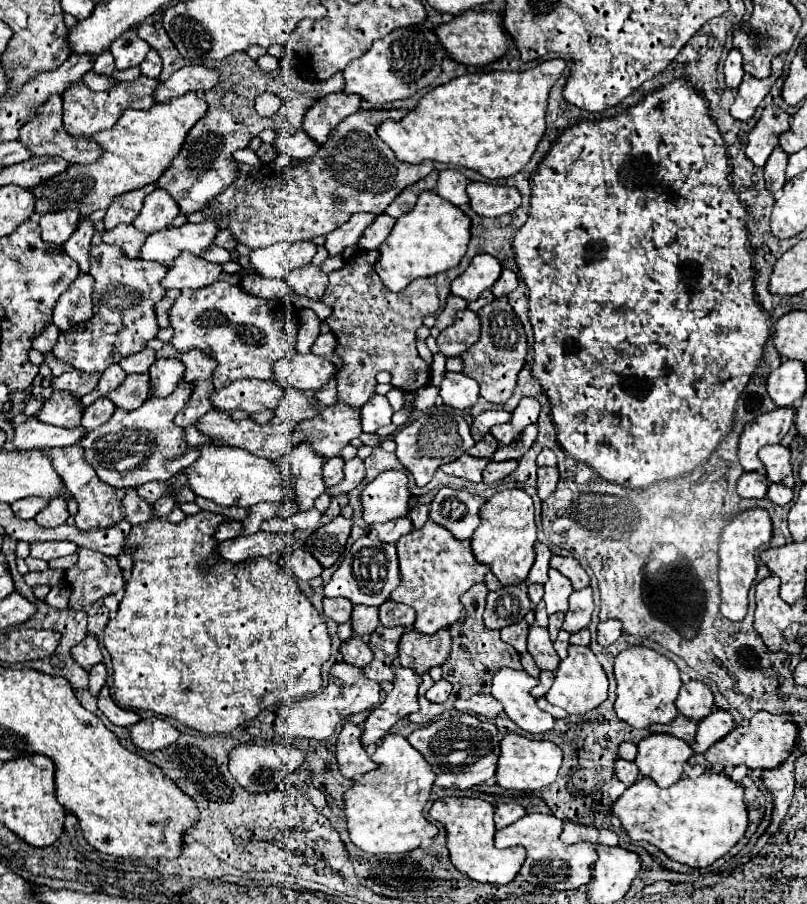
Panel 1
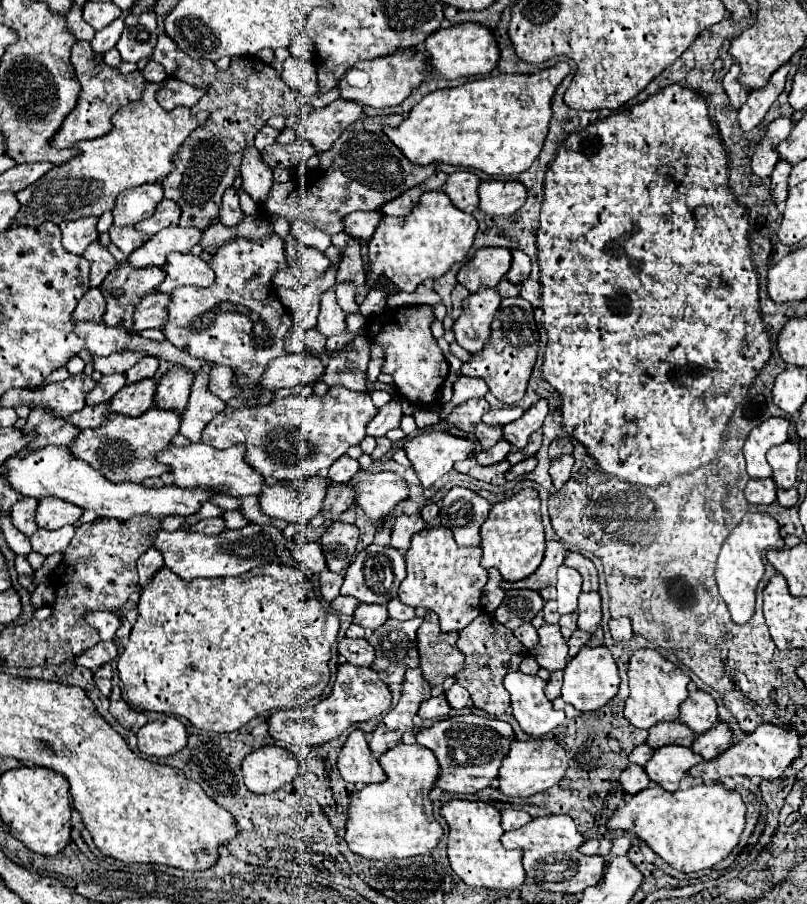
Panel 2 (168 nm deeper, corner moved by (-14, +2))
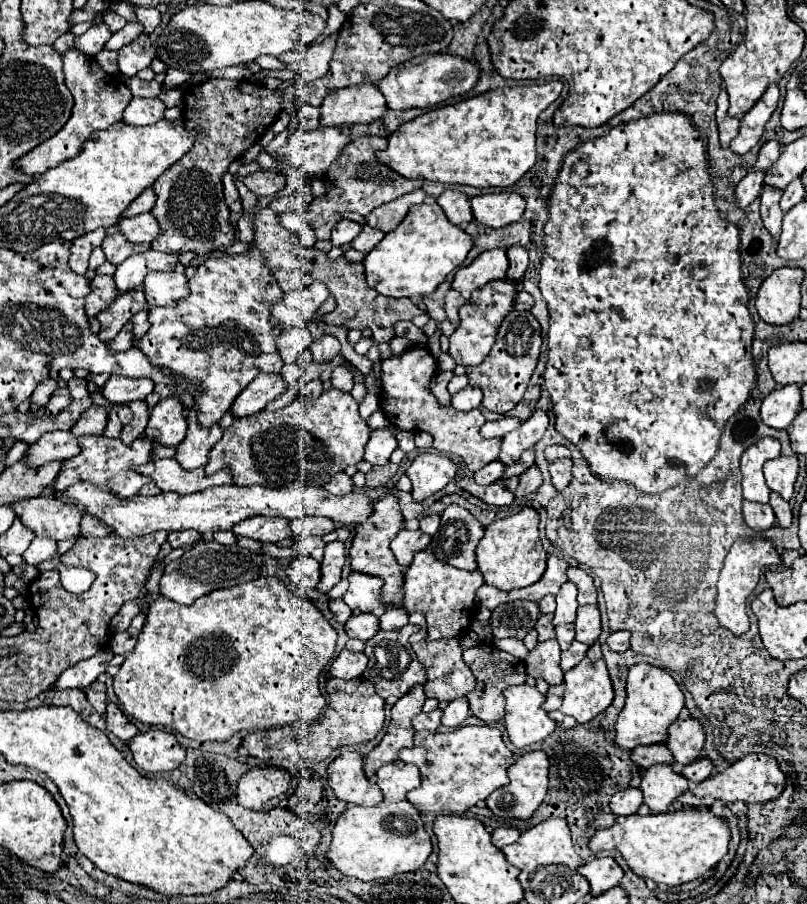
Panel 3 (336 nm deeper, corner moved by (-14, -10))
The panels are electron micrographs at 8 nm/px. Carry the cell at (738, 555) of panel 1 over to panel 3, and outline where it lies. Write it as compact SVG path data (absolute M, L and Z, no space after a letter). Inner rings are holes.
M756 536L756 538L742 538L742 540L734 542L734 546L730 548L730 552L724 560L724 566L720 570L718 594L716 594L716 610L714 612L716 612L716 618L722 628L728 628L736 636L748 632L748 628L750 628L750 618L746 614L748 596L754 592L754 588L760 580L762 568L778 566L778 564L782 564L782 558L776 552L772 540Z

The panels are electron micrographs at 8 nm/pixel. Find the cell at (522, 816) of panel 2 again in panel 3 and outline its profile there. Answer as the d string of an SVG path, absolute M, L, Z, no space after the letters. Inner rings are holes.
M502 826L502 828L496 828L492 832L492 842L498 848L504 848L508 844L514 844L518 838L520 838L520 830L518 828L512 828L512 826Z

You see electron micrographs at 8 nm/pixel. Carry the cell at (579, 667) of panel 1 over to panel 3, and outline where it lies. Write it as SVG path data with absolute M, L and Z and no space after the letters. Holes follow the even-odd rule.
M584 658L574 670L564 674L564 686L566 690L560 712L574 716L580 724L590 722L614 700L614 690L604 660L590 662Z

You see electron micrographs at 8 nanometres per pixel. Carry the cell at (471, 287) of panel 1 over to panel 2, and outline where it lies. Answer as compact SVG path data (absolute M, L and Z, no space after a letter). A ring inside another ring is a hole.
M484 248L478 250L458 272L458 282L470 292L478 292L480 286L498 286L510 268L512 256L508 248Z

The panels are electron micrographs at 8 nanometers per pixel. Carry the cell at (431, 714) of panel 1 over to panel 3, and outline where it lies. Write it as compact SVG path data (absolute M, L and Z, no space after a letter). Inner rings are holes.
M438 708L438 710L434 710L434 712L430 712L430 714L426 714L426 712L420 712L418 716L414 716L414 720L412 720L412 726L416 728L416 730L438 730L440 728L440 722L442 720L442 710Z

